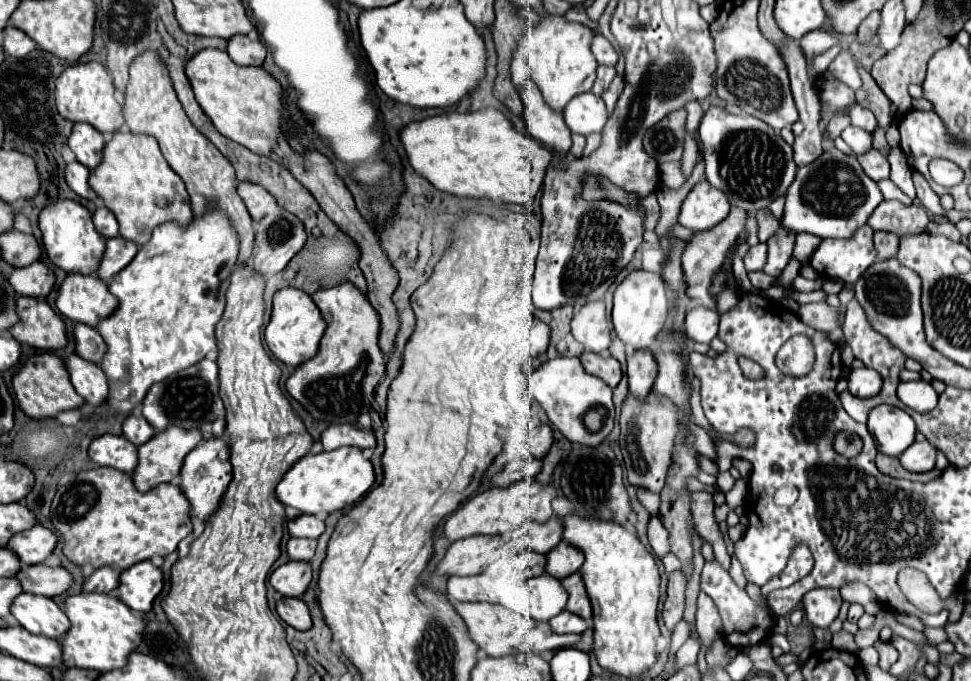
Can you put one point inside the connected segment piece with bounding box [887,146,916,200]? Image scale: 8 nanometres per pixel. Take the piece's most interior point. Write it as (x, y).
(901, 174)

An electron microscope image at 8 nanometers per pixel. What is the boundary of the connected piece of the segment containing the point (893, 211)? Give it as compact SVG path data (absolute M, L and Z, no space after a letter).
M884 200L882 204L878 204L876 212L872 212L868 226L872 226L874 230L908 236L908 234L926 232L928 222L930 218L922 206L916 206L916 204L904 206L896 200Z

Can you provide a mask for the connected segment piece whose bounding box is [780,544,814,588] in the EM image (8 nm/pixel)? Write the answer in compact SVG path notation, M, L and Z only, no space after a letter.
M798 544L788 558L786 568L780 572L780 588L792 586L800 578L804 578L812 570L812 566L814 566L814 558L810 550L804 544Z

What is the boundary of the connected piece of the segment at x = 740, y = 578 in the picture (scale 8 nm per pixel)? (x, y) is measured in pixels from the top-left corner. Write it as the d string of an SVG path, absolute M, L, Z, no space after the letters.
M732 556L732 568L730 568L730 576L732 576L732 580L738 584L738 588L746 590L746 578L744 578L744 574L742 574L740 562L738 562L734 556Z

